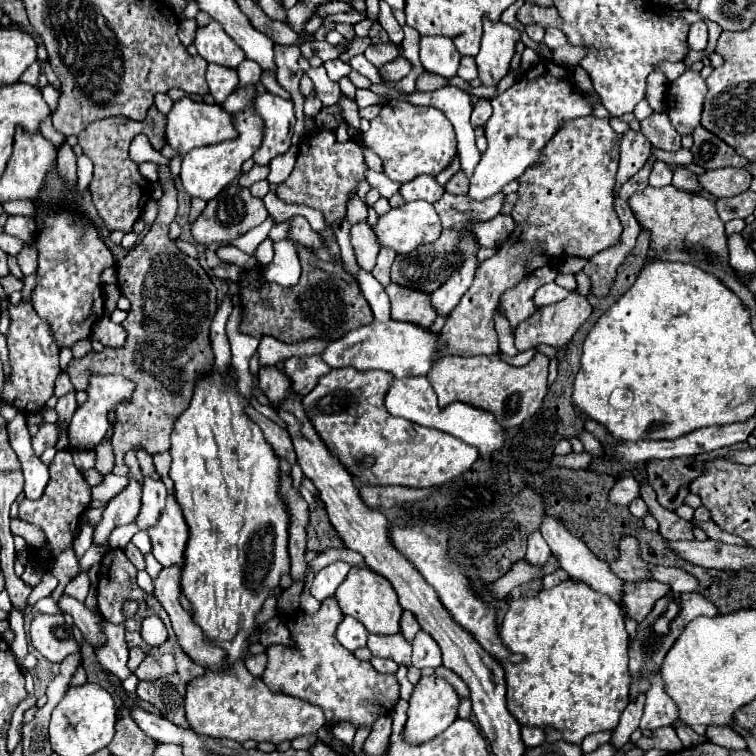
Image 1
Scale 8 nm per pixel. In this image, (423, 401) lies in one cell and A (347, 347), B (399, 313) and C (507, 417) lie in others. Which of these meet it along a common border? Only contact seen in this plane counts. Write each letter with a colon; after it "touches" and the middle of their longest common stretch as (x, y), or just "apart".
A: touches (410, 378)
B: apart
C: touches (465, 402)

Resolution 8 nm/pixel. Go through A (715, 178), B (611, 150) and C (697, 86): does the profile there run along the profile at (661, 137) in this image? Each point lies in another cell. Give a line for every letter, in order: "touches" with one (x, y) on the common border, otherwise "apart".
A: apart
B: apart
C: touches (671, 123)

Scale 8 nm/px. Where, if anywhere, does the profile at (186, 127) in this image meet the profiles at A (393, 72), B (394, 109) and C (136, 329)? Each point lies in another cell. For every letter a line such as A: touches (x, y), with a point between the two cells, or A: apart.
A: apart
B: apart
C: touches (170, 170)

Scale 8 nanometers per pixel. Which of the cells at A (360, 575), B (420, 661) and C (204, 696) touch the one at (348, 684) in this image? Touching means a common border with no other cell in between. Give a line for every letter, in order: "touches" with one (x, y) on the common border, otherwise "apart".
A: touches (338, 605)
B: apart
C: touches (295, 697)

